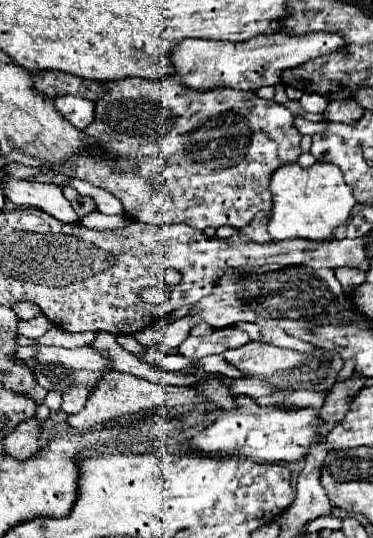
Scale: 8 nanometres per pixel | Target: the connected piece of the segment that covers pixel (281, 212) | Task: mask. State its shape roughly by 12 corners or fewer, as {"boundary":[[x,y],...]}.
{"boundary":[[278,167],[272,239],[326,240],[356,199],[340,167]]}

